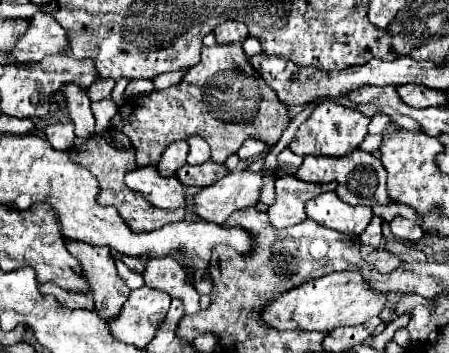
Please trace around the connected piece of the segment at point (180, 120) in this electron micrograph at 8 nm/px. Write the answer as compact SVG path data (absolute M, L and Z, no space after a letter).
M216 43L212 47L202 47L200 63L186 71L180 85L126 99L112 117L110 129L124 131L130 137L136 151L134 161L138 167L144 167L156 165L168 143L190 135L200 135L212 149L212 161L224 163L248 137L260 139L266 145L276 145L288 123L288 109L280 105L276 93L272 93L266 81L248 63L242 43Z

